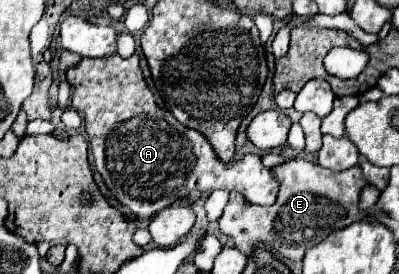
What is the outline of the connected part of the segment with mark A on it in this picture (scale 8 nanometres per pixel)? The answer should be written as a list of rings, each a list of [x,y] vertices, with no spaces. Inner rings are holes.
[[[115,53],[81,61],[67,71],[67,81],[73,85],[71,105],[83,115],[93,157],[97,157],[97,171],[121,205],[135,213],[139,221],[149,221],[155,213],[183,199],[183,195],[189,197],[193,191],[239,191],[251,203],[275,203],[279,181],[273,169],[261,163],[259,155],[245,155],[239,163],[225,165],[217,159],[209,141],[199,131],[175,119],[163,119],[165,111],[153,101],[137,53],[129,59]],[[123,121],[129,121],[129,127],[117,127]]]

